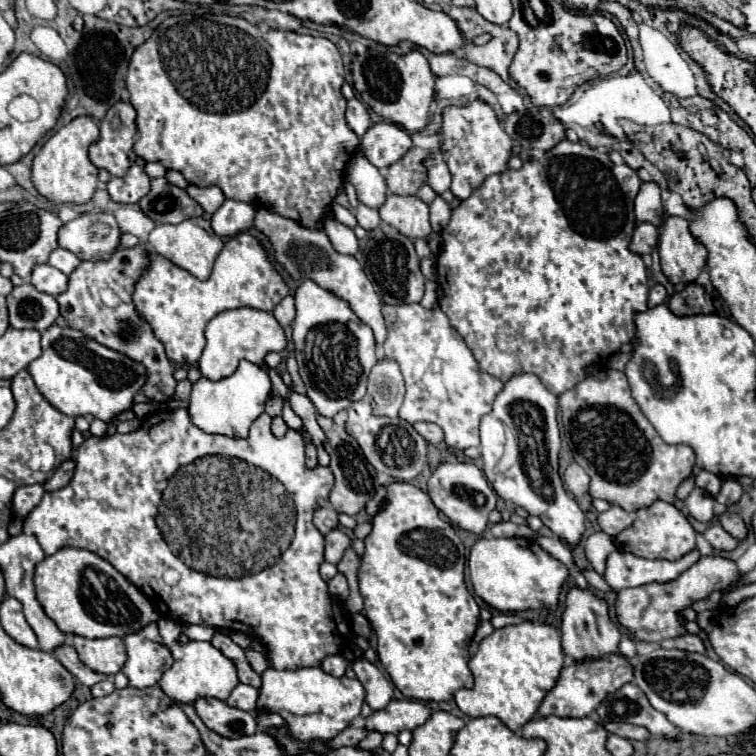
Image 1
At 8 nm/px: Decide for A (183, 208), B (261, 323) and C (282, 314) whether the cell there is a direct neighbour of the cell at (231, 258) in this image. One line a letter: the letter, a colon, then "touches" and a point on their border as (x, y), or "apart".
A: apart
B: touches (221, 312)
C: touches (279, 302)

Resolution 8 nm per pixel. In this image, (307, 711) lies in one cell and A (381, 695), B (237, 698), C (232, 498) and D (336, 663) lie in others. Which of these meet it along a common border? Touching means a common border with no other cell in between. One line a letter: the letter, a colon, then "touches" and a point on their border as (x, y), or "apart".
A: touches (363, 687)
B: touches (257, 699)
C: touches (291, 669)
D: touches (329, 673)

